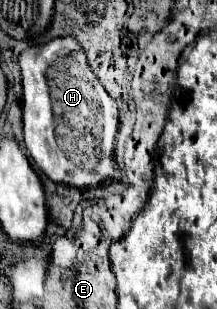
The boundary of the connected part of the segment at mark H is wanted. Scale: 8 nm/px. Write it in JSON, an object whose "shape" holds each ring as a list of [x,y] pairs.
{"shape":[[[63,36],[21,52],[23,132],[25,146],[35,164],[53,182],[91,188],[111,178],[121,178],[113,156],[119,112],[115,100],[89,68],[83,48],[77,44],[75,38]]]}

